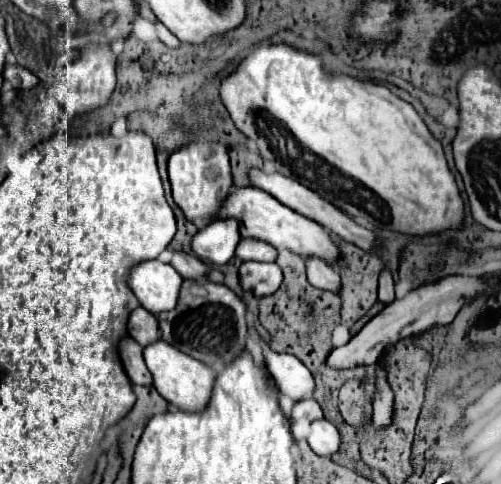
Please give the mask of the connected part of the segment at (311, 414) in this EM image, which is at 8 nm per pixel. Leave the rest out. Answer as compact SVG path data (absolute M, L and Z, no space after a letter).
M314 398L298 400L294 404L294 408L292 408L292 414L290 414L290 418L294 422L300 422L300 420L312 422L312 420L318 420L318 416L322 416L322 408L320 408L320 404Z

